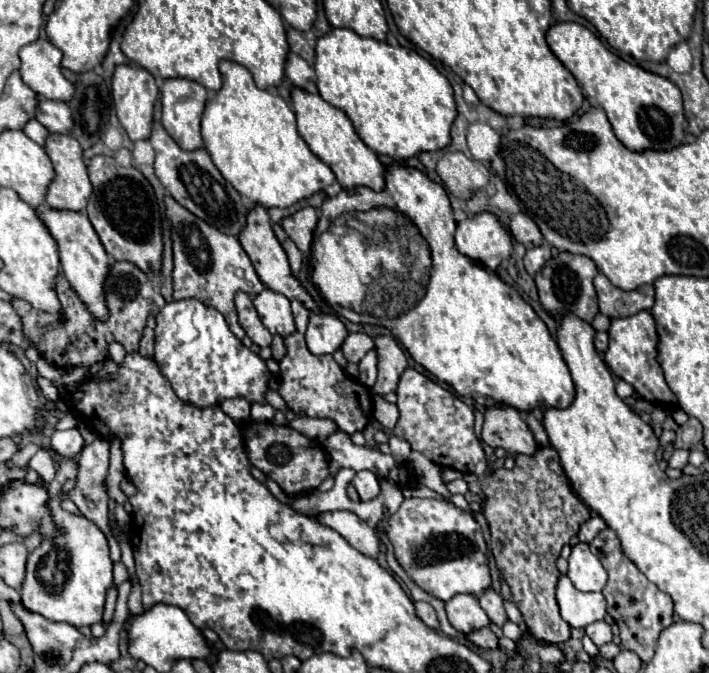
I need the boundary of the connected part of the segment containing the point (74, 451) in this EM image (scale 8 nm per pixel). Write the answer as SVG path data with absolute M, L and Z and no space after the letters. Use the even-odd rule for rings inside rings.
M76 428L52 434L52 450L62 458L74 458L82 452L82 448L84 440Z

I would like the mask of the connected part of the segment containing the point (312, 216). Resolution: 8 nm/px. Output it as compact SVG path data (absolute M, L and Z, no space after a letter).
M306 206L302 210L298 210L292 216L286 216L280 224L286 230L286 234L294 240L294 244L302 250L302 252L310 252L310 244L312 244L312 232L316 228L316 210L312 206Z

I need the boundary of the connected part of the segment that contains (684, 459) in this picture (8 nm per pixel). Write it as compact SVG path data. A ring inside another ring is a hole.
M674 450L668 458L670 468L684 468L688 464L688 450Z

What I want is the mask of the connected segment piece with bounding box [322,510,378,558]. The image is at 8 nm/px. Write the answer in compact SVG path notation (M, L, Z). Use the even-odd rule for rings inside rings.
M348 510L324 512L322 524L336 530L348 544L352 544L362 554L372 558L378 556L378 538L374 530L364 520L360 520L354 512L348 512Z

